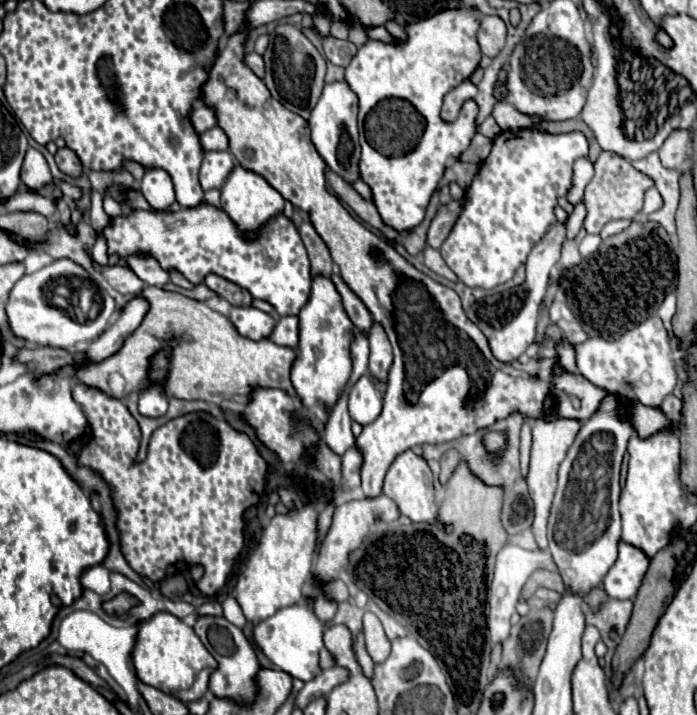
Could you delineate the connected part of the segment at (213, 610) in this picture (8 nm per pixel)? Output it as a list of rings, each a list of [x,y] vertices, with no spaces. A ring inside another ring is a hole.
[[[212,600],[212,602],[206,602],[206,604],[202,604],[200,608],[198,608],[198,614],[200,616],[222,616],[222,606],[220,606],[220,602],[216,602],[216,600]]]

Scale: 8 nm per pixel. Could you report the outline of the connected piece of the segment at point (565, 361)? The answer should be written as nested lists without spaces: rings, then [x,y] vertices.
[[[562,340],[556,346],[556,354],[554,354],[554,374],[578,374],[578,366],[576,366],[576,348],[572,342]]]

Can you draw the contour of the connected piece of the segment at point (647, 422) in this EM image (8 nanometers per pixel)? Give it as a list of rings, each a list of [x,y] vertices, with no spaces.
[[[634,402],[632,424],[638,436],[652,436],[652,432],[658,432],[660,428],[668,426],[668,418],[658,408],[644,408],[640,402]]]

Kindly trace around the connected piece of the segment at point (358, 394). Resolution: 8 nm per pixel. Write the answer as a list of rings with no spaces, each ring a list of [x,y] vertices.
[[[360,376],[358,382],[348,390],[348,410],[352,420],[362,426],[374,422],[380,416],[382,400],[370,376]]]

